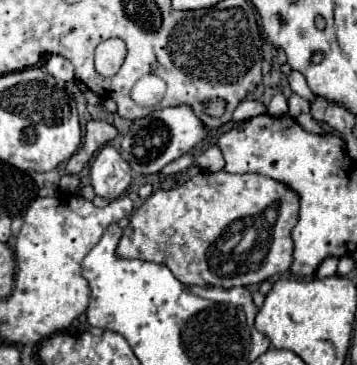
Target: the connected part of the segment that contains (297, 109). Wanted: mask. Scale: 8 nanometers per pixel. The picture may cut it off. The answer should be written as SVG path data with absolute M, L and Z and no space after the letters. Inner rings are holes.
M293 94L293 96L289 98L289 112L287 112L287 116L297 118L299 114L307 114L307 112L309 112L309 106L311 106L311 104L309 104L305 98Z

